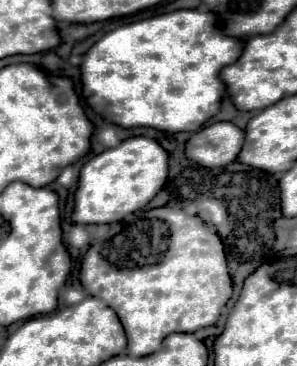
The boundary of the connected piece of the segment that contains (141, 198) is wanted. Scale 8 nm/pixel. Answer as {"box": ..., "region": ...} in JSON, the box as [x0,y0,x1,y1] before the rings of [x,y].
{"box":[72,137,168,223],"region":[[[130,137],[114,149],[94,155],[80,169],[78,187],[74,193],[72,221],[88,223],[114,223],[126,215],[148,205],[168,179],[168,153],[148,137]]]}

